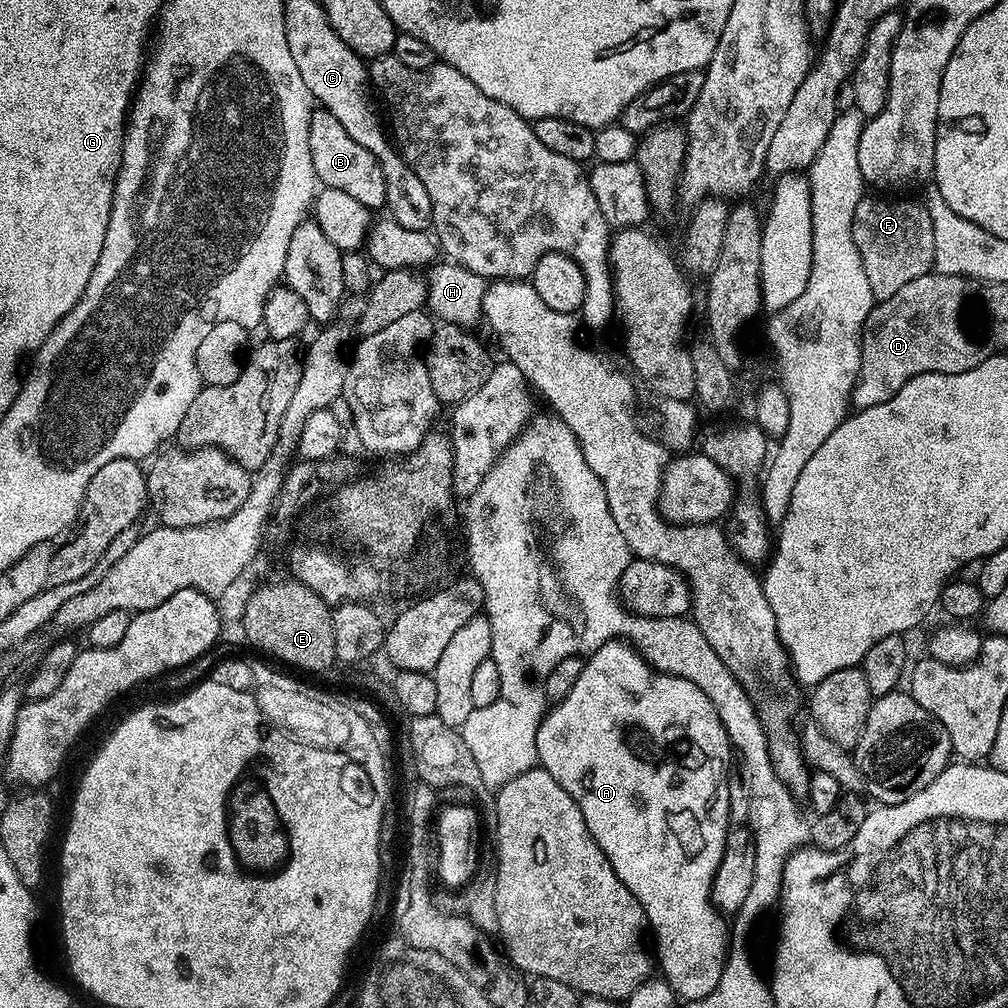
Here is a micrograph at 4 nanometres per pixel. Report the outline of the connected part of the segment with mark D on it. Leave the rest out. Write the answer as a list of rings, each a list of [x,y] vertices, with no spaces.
[[[932,271],[922,278],[914,278],[914,282],[906,282],[906,286],[902,286],[902,290],[894,294],[894,298],[881,300],[873,307],[868,321],[864,323],[860,353],[860,379],[856,381],[856,388],[852,391],[852,404],[857,409],[878,406],[894,398],[894,394],[898,394],[898,390],[902,390],[902,386],[906,386],[910,378],[932,372]]]

